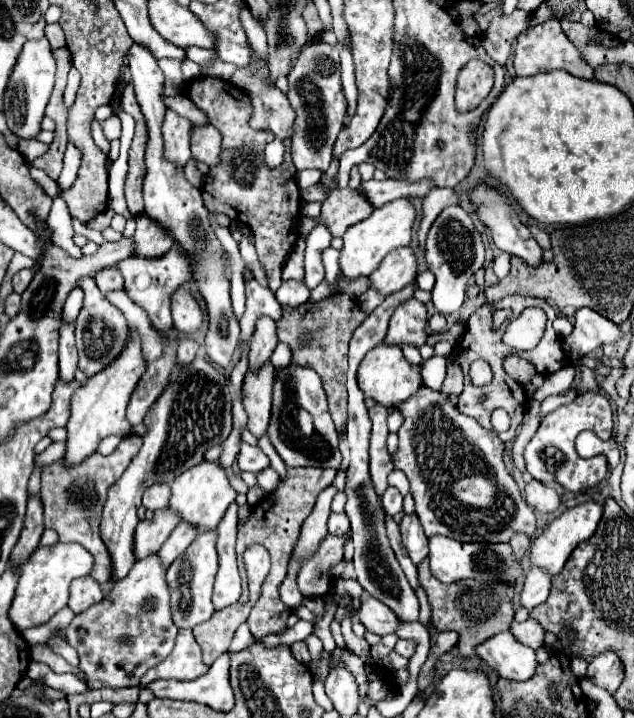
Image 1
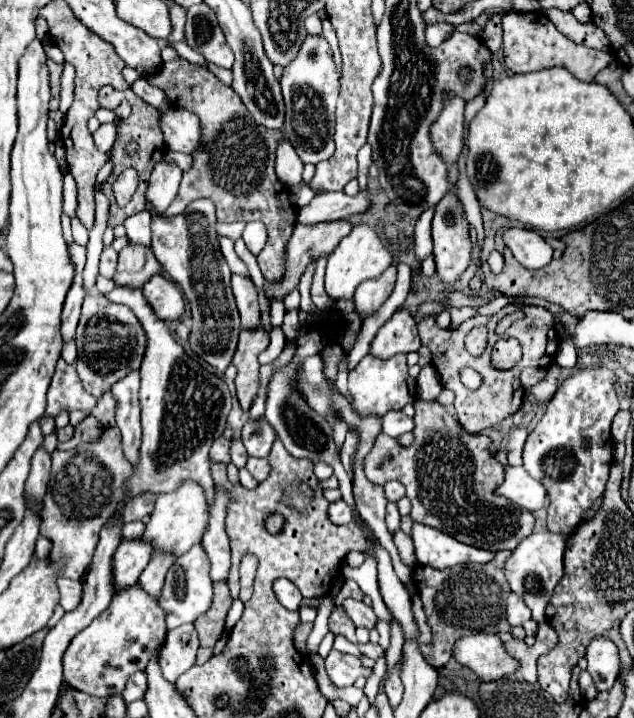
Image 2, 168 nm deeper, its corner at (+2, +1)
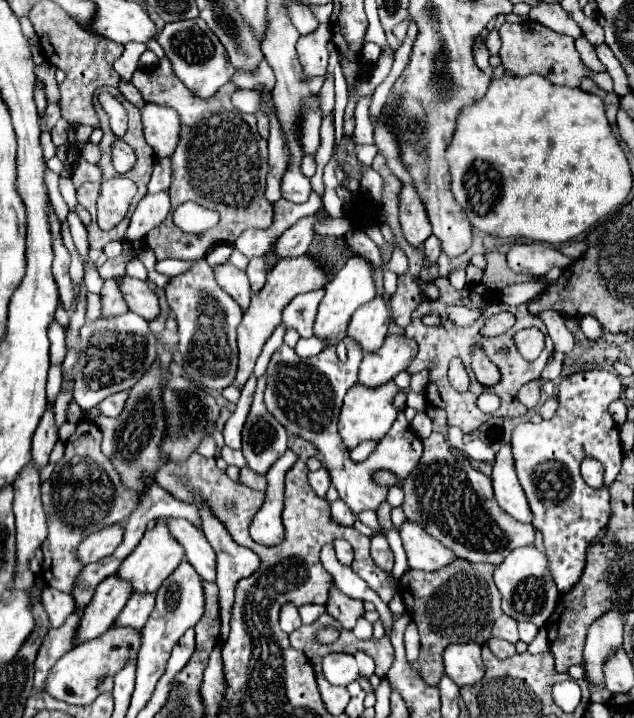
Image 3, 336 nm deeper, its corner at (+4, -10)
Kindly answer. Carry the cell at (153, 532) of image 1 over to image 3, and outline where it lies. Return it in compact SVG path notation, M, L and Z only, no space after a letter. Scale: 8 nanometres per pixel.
M116 575L104 579L92 597L92 603L80 617L80 629L76 629L76 645L86 643L88 639L96 639L108 631L130 595L130 585L126 581L118 579Z

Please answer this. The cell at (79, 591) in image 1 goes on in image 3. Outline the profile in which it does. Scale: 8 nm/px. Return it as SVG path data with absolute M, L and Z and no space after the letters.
M44 587L42 591L42 605L48 611L50 627L60 627L66 617L74 611L74 599L70 593L60 593L54 587Z

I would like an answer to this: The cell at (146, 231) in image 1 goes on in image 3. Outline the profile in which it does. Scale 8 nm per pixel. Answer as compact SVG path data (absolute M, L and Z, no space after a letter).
M108 279L104 281L104 287L100 291L100 299L102 299L102 313L100 317L116 317L128 311L128 305L122 299L120 293L120 281L118 279Z

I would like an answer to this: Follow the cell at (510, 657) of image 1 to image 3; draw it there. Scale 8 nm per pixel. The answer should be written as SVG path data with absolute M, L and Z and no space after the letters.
M460 643L444 649L442 655L444 673L458 685L474 685L484 677L484 665L480 657L480 645Z

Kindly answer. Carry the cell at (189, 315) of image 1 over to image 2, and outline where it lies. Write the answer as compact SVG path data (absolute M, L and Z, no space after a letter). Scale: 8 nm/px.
M162 274L152 276L146 284L144 284L144 296L150 302L150 306L154 308L154 314L166 322L174 322L180 320L186 308L184 296L180 292L180 288L164 278Z

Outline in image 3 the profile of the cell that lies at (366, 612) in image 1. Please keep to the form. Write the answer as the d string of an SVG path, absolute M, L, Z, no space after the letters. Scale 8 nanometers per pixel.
M330 585L330 595L328 595L328 603L326 603L326 611L340 621L340 625L344 629L352 629L356 625L356 619L362 615L364 605L358 599L352 599L348 595L344 595L340 589L336 589L336 585Z

